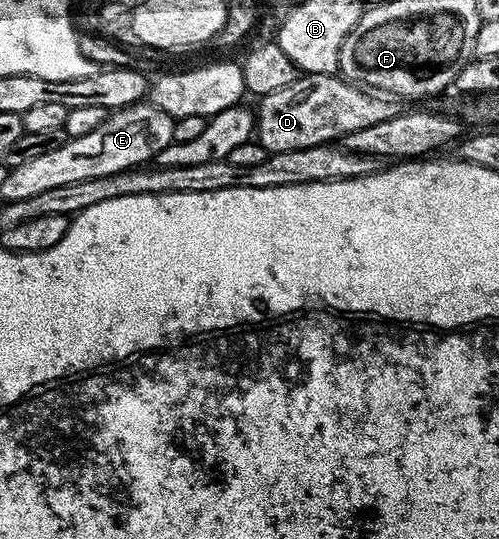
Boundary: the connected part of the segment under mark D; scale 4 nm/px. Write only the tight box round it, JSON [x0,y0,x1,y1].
[255,74,403,153]

